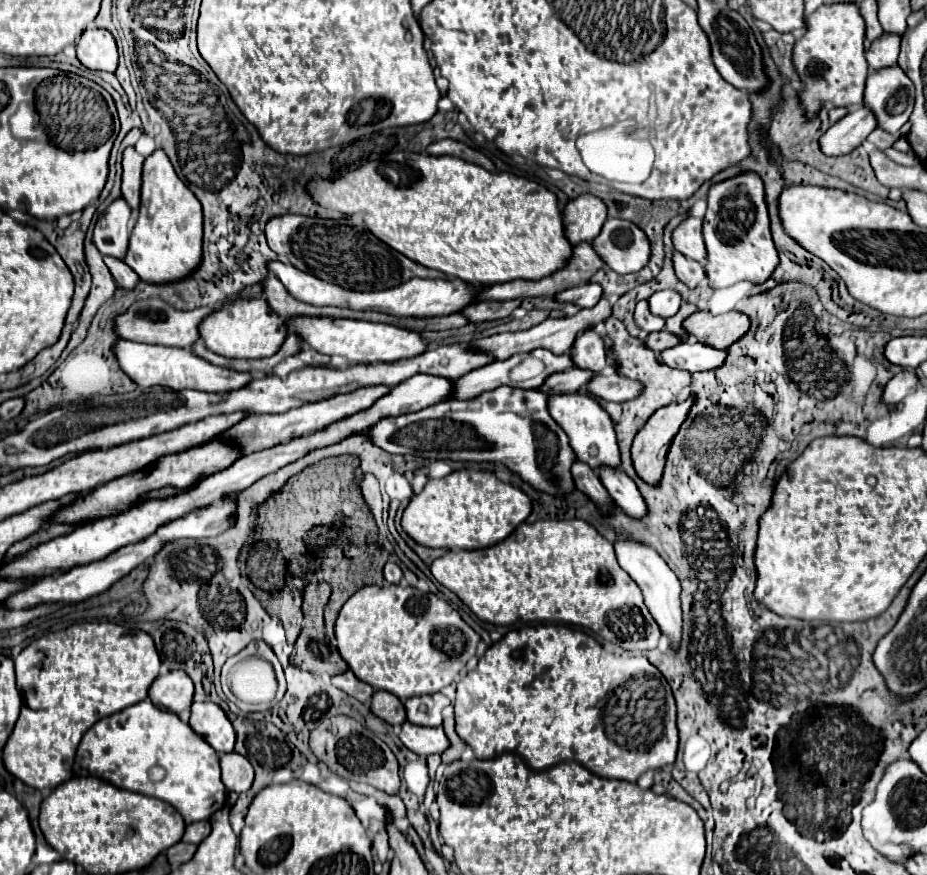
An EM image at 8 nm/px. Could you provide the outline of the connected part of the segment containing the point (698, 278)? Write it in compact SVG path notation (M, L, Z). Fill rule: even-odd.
M677 251L673 253L673 267L675 267L675 275L679 277L679 281L685 283L687 287L697 287L707 277L705 269L697 261L693 261Z

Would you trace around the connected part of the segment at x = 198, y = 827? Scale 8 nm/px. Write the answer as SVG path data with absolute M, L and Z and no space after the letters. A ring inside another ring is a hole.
M199 821L199 823L191 823L185 827L185 835L183 835L183 843L195 843L199 845L211 831L211 825L209 821Z

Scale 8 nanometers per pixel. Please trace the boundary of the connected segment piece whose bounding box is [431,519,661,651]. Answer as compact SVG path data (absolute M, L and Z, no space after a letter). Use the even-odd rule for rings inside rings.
M581 519L521 523L505 541L489 549L445 553L431 563L431 573L479 619L493 625L511 625L517 621L563 621L601 633L603 639L631 651L655 649L661 639L659 625L647 611L637 583L619 567L613 543Z

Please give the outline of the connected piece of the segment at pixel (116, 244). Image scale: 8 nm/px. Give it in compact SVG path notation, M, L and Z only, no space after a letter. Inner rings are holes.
M123 197L115 199L99 215L93 231L93 243L103 255L123 259L129 243L129 221L131 221L131 207Z

